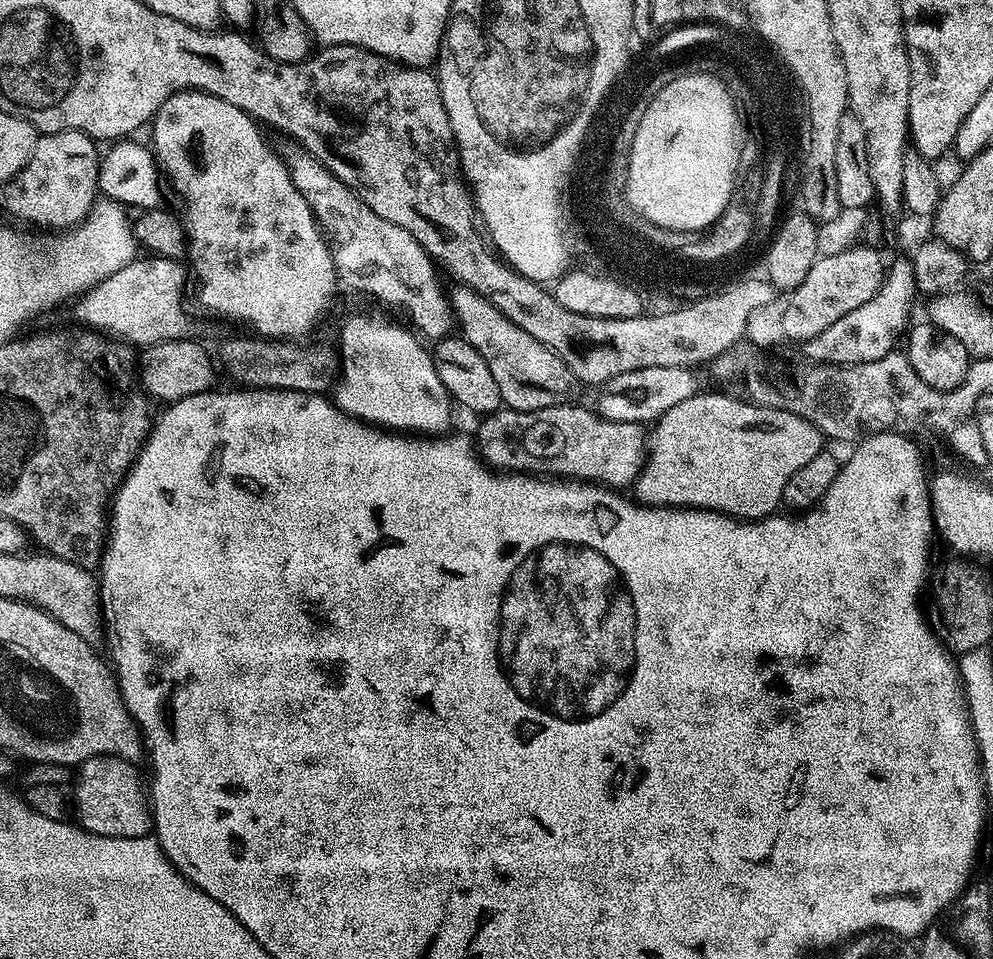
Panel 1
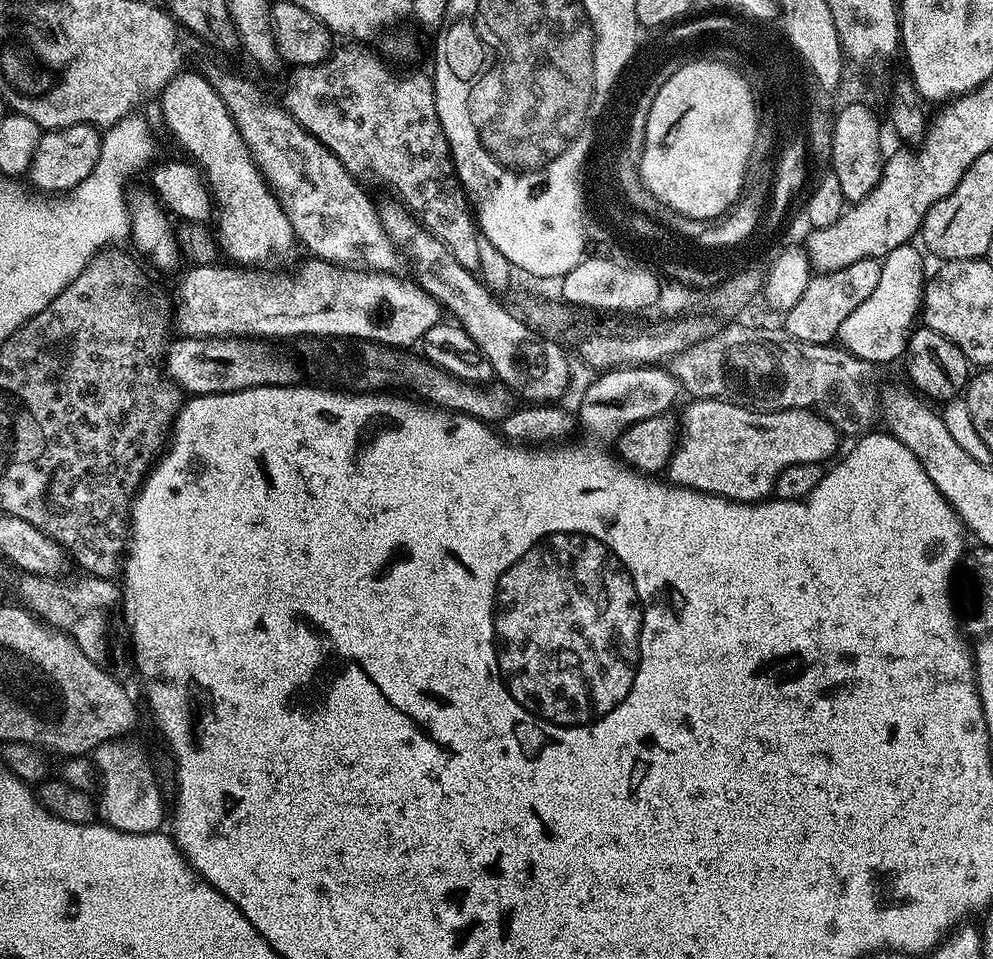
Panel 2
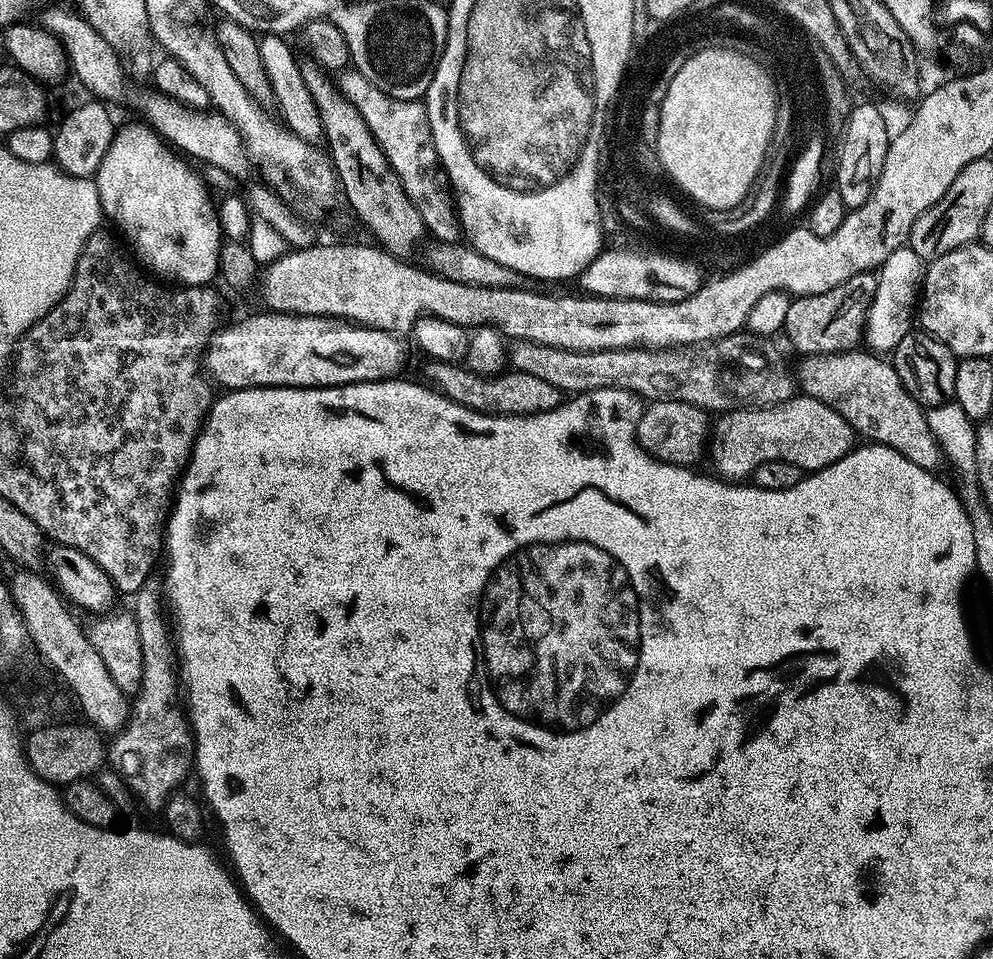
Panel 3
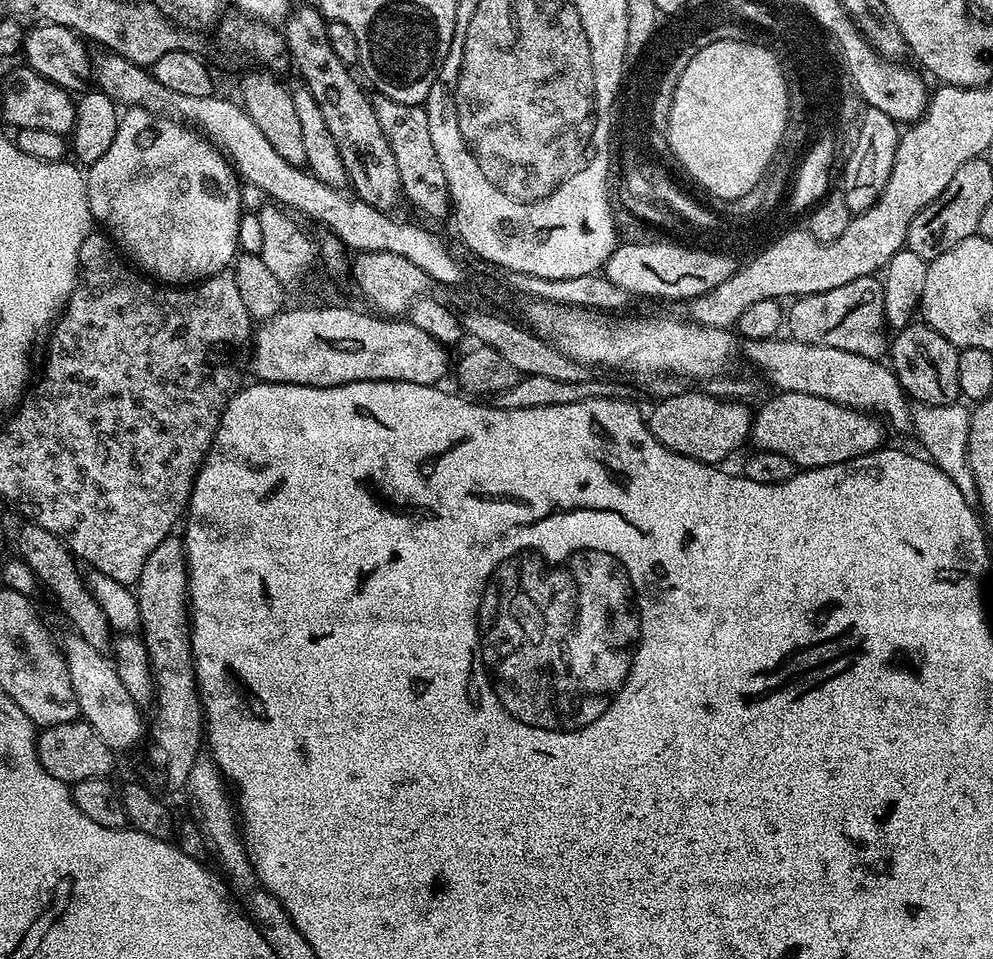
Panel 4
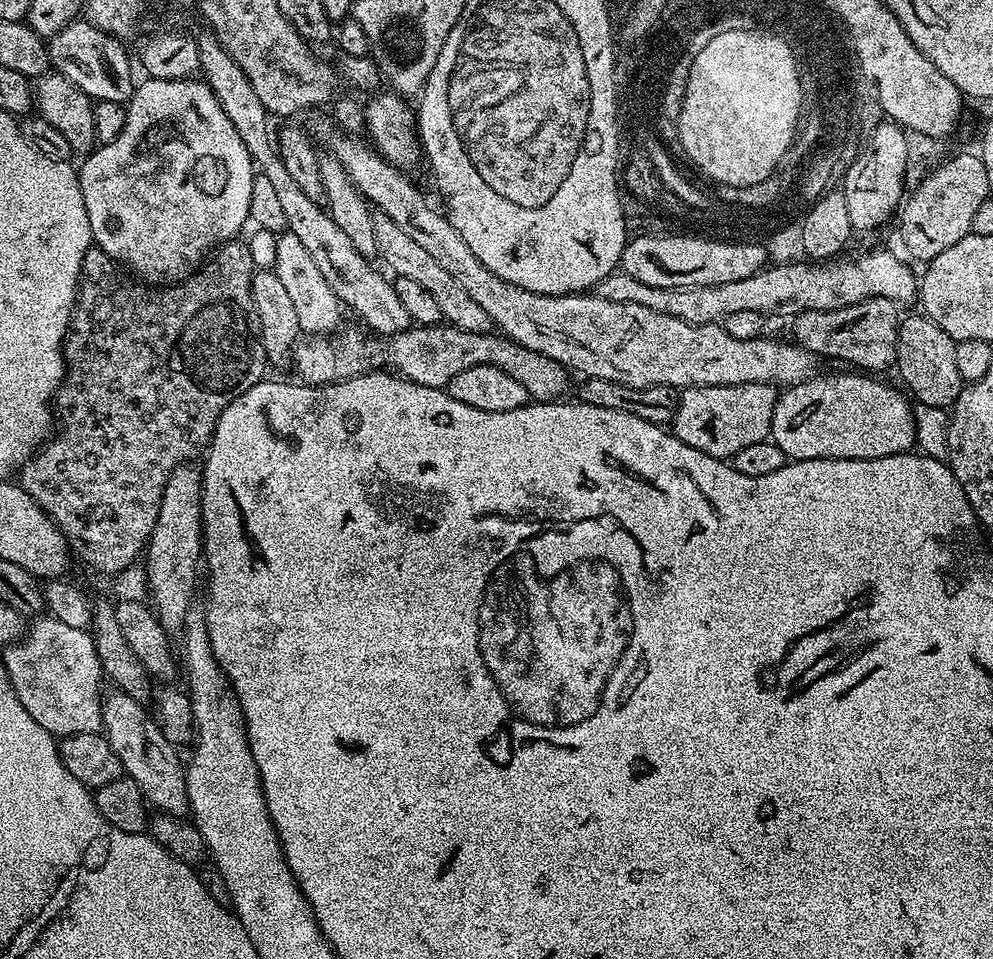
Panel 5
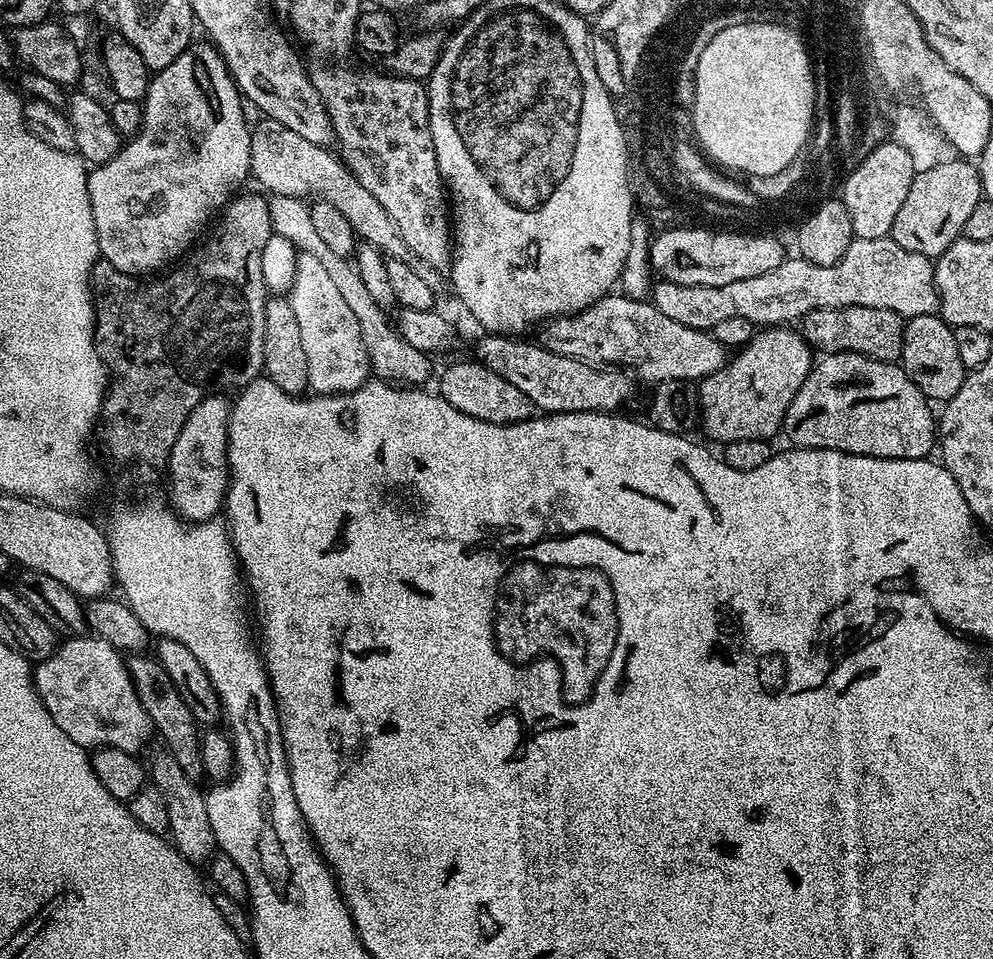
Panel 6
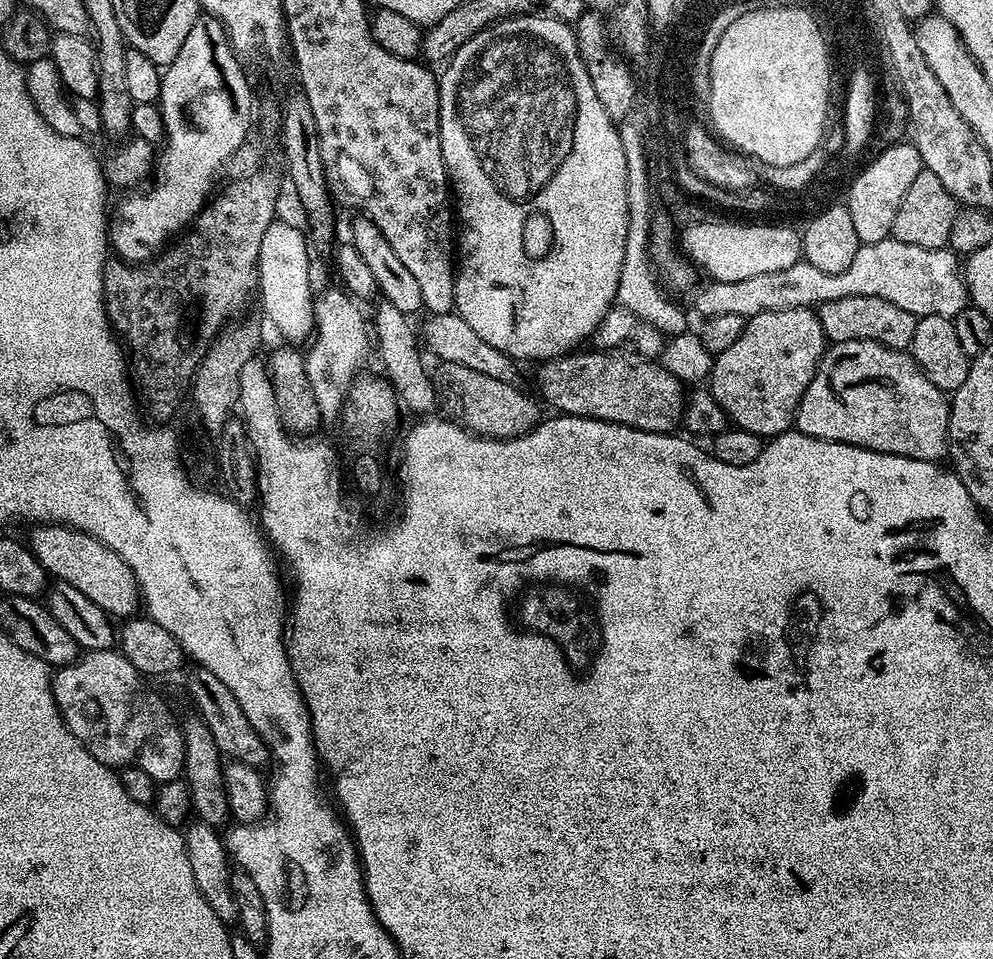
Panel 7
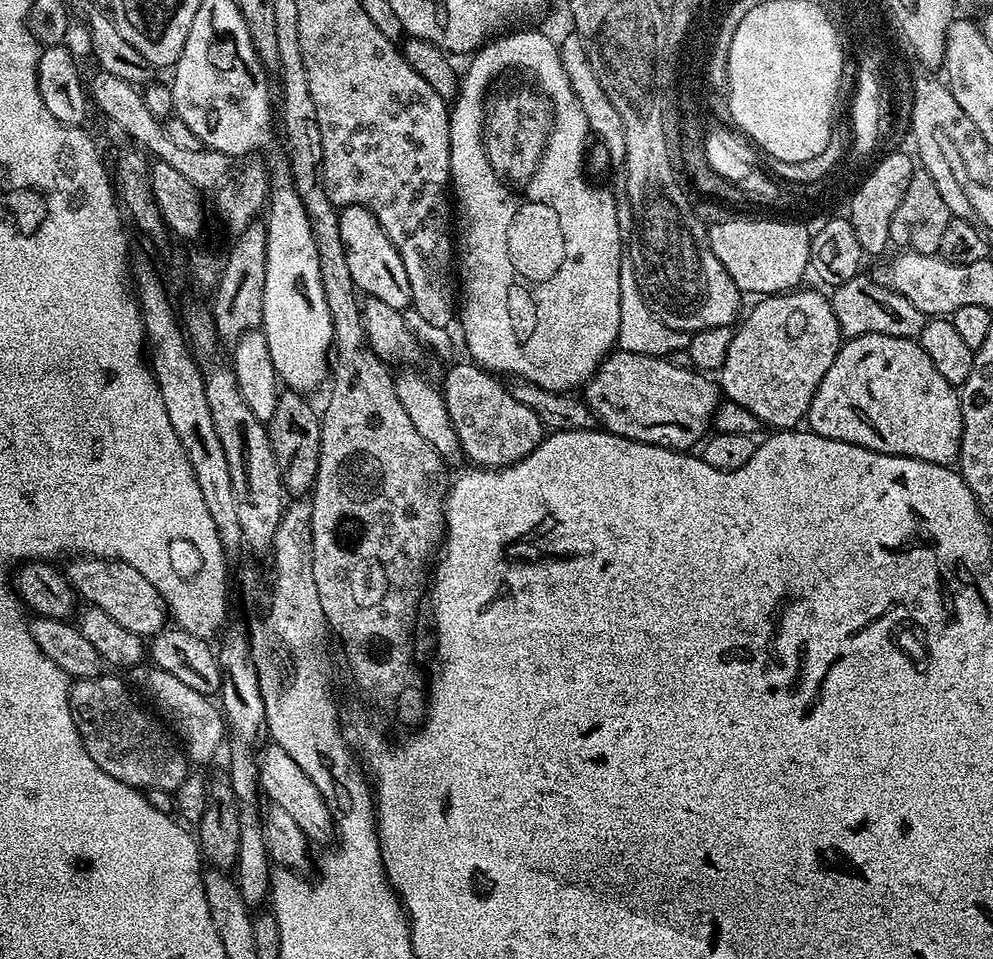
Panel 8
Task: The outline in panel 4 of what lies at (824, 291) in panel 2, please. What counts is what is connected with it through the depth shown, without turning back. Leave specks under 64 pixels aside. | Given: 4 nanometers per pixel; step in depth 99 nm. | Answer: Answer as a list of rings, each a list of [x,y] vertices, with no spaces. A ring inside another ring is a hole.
[[[875,275],[859,276],[846,286],[793,299],[786,308],[786,332],[791,339],[810,346],[850,350],[850,354],[880,360],[890,348],[890,332],[884,319],[884,285]]]

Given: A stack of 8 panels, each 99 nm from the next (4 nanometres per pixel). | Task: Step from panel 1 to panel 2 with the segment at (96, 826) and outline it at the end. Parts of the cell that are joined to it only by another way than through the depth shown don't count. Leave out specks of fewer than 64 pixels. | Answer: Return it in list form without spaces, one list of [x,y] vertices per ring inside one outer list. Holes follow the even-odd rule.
[[[115,738],[113,740],[108,740],[105,744],[100,744],[96,747],[94,753],[94,759],[96,762],[96,770],[98,773],[98,812],[102,817],[103,823],[107,824],[110,828],[117,828],[123,832],[129,832],[130,834],[146,834],[147,832],[159,832],[161,831],[162,825],[160,823],[165,823],[166,812],[164,816],[164,804],[160,801],[160,788],[156,785],[156,776],[152,773],[152,764],[150,761],[144,757],[144,752],[140,748],[135,748],[132,744],[123,744],[124,740],[120,738]]]

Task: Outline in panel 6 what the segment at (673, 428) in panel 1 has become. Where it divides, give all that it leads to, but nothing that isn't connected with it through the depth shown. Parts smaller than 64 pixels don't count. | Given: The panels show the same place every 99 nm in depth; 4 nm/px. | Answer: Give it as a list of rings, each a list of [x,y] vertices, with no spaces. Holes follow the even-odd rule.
[[[830,352],[813,363],[806,382],[802,382],[802,390],[794,394],[782,432],[797,448],[825,448],[887,460],[923,460],[933,455],[938,444],[938,420],[934,412],[932,416],[932,408],[899,363],[875,360],[857,352]]]

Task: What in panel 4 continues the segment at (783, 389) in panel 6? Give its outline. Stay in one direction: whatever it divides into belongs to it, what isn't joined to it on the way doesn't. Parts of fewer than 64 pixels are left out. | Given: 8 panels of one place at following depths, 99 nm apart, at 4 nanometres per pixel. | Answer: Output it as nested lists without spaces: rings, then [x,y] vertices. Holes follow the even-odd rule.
[[[686,390],[677,396],[663,397],[657,404],[660,405],[646,416],[646,423],[653,438],[662,446],[703,464],[723,465],[723,460],[731,452],[738,451],[752,435],[754,412],[751,407],[748,409],[749,405],[744,402],[717,398],[704,390]]]

